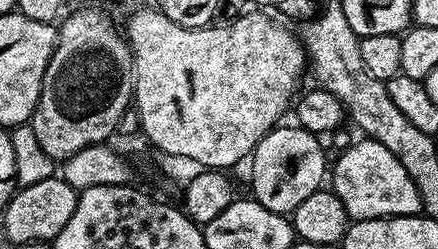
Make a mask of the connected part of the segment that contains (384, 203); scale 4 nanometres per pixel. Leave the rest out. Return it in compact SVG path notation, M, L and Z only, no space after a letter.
M359 139L340 158L336 161L336 166L331 166L330 181L332 177L331 192L338 195L338 199L342 199L342 207L346 207L349 218L352 221L372 221L376 217L414 217L421 212L422 206L420 196L414 187L414 183L410 179L410 175L406 175L406 167L402 167L402 163L398 163L398 159L390 151L386 151L386 147L382 147L382 143L371 139Z

